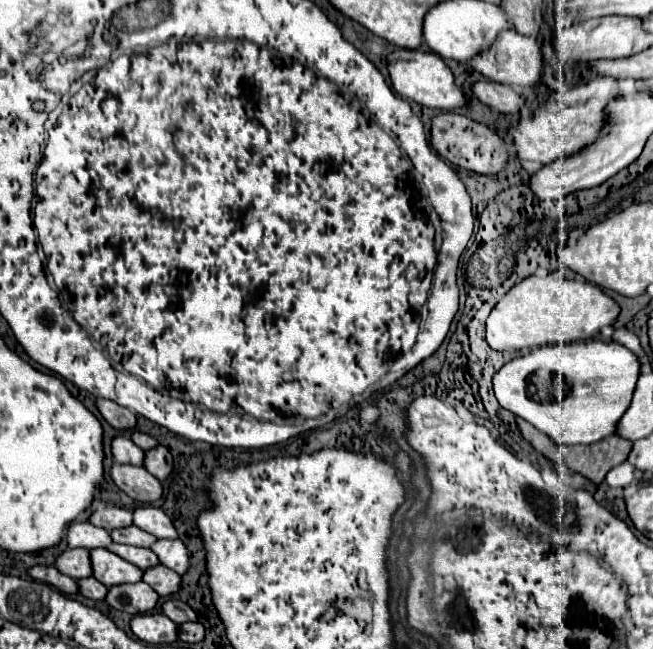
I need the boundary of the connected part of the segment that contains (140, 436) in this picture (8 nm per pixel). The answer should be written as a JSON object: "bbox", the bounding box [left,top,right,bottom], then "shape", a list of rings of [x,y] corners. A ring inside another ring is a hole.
{"bbox":[131,431,157,451],"shape":[[[133,431],[133,433],[131,433],[131,439],[133,439],[143,451],[147,451],[149,447],[155,447],[155,445],[157,445],[157,441],[155,441],[151,435],[141,433],[141,431]]]}

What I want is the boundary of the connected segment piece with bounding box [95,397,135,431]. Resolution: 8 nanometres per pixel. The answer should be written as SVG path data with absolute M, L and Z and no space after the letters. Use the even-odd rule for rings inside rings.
M97 397L95 405L111 427L115 427L119 431L131 431L135 427L135 415L129 409L121 407L109 399L103 399L103 397Z

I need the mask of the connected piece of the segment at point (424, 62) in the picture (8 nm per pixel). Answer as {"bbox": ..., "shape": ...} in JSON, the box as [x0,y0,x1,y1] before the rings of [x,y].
{"bbox":[387,49,467,111],"shape":[[[395,49],[393,53],[387,55],[387,71],[389,71],[393,89],[403,99],[415,101],[431,109],[441,109],[441,111],[451,111],[467,103],[461,89],[455,85],[451,69],[443,63],[443,59],[437,53],[419,51],[419,49]]]}

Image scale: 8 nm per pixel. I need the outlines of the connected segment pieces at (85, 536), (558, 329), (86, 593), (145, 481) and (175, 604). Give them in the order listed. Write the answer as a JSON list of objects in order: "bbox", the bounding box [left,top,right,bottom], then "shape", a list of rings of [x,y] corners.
[{"bbox":[67,523,111,549],"shape":[[[71,523],[67,529],[67,547],[83,547],[83,549],[95,549],[95,547],[107,547],[111,543],[109,533],[101,527],[95,527],[91,523]]]},{"bbox":[487,271,619,351],"shape":[[[557,271],[547,277],[527,277],[511,287],[487,317],[487,343],[495,351],[527,349],[549,343],[571,343],[591,339],[603,325],[613,325],[619,305],[597,285],[571,281]]]},{"bbox":[77,577,107,601],"shape":[[[93,577],[79,579],[77,585],[79,585],[79,593],[87,599],[99,601],[99,599],[105,599],[105,595],[107,595],[107,587],[103,583],[97,583],[97,579],[93,579]]]},{"bbox":[111,463,163,503],"shape":[[[113,463],[111,479],[123,493],[127,493],[131,499],[141,501],[141,503],[153,503],[163,495],[163,487],[159,479],[149,475],[145,467]]]},{"bbox":[161,599,197,625],"shape":[[[167,599],[167,601],[161,605],[161,613],[167,615],[167,617],[169,617],[173,623],[177,623],[177,625],[181,625],[181,623],[185,623],[185,621],[197,621],[195,611],[193,611],[187,603],[183,603],[183,601],[179,601],[179,599]]]}]

